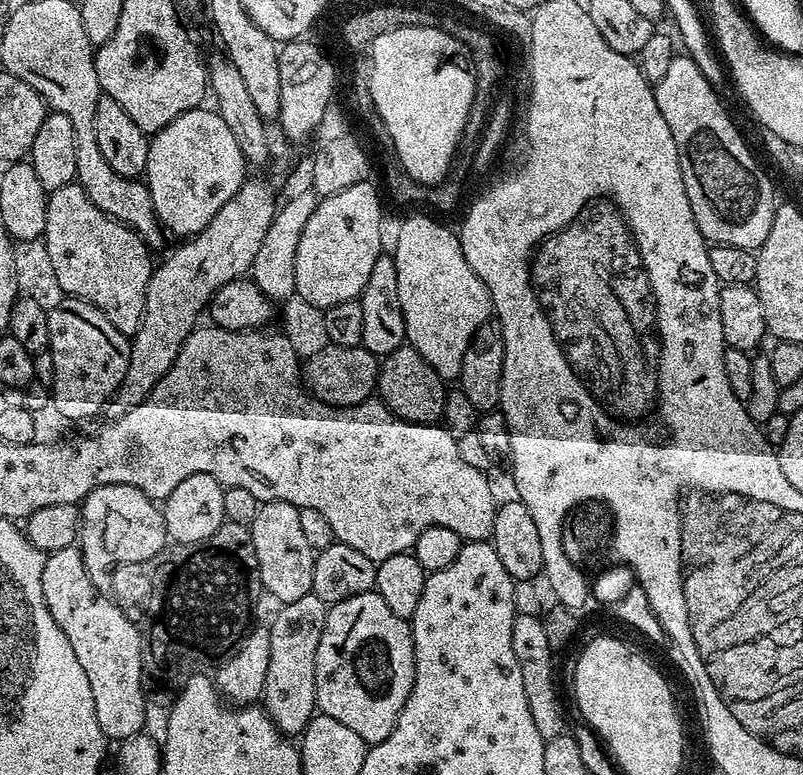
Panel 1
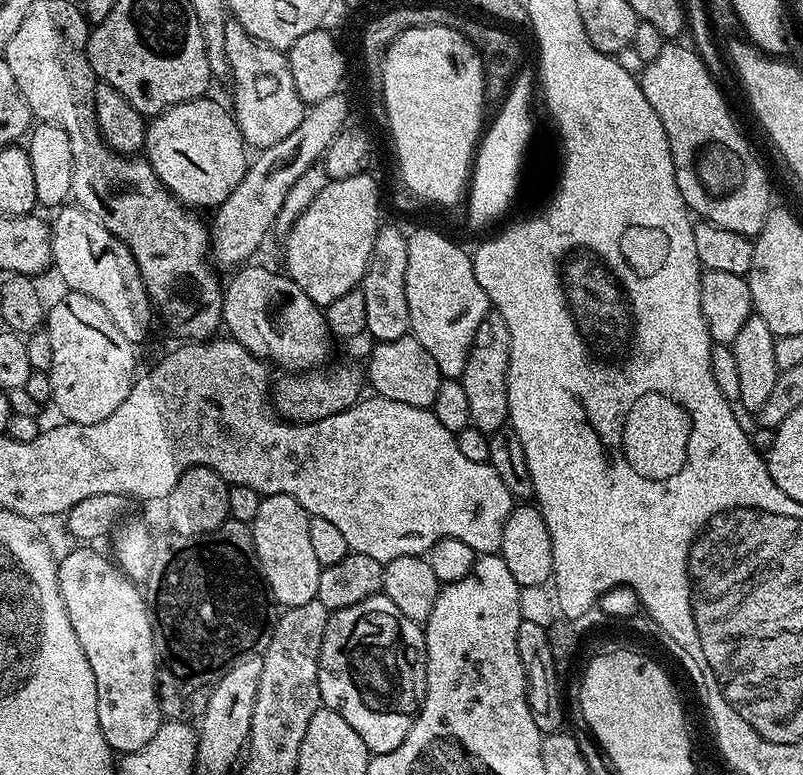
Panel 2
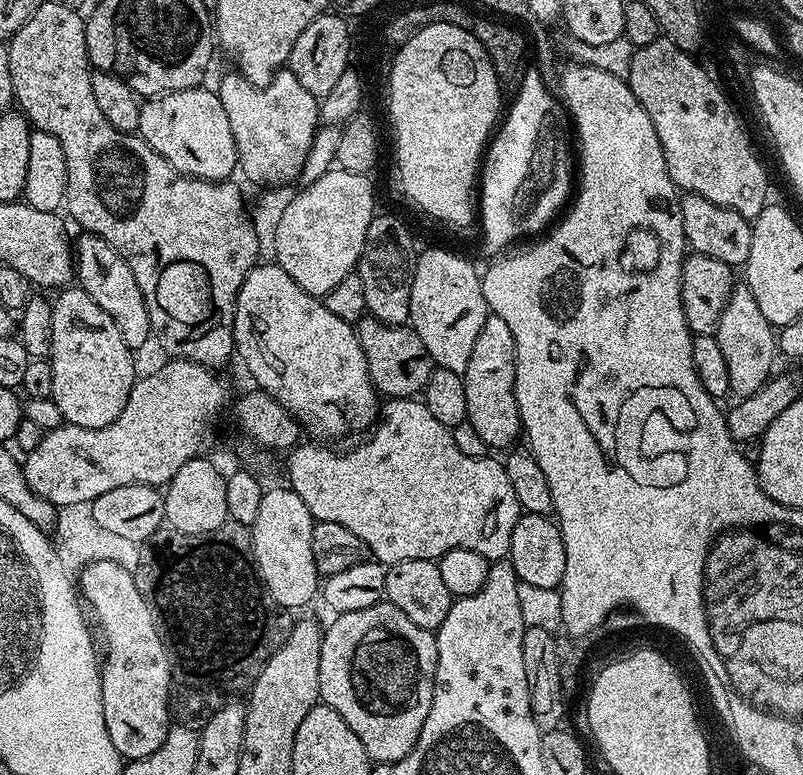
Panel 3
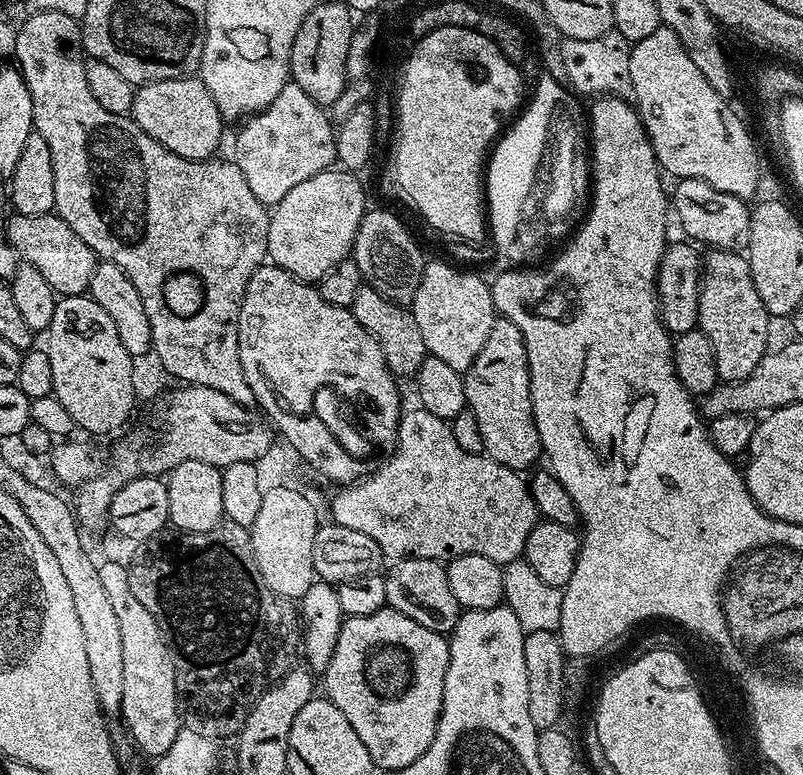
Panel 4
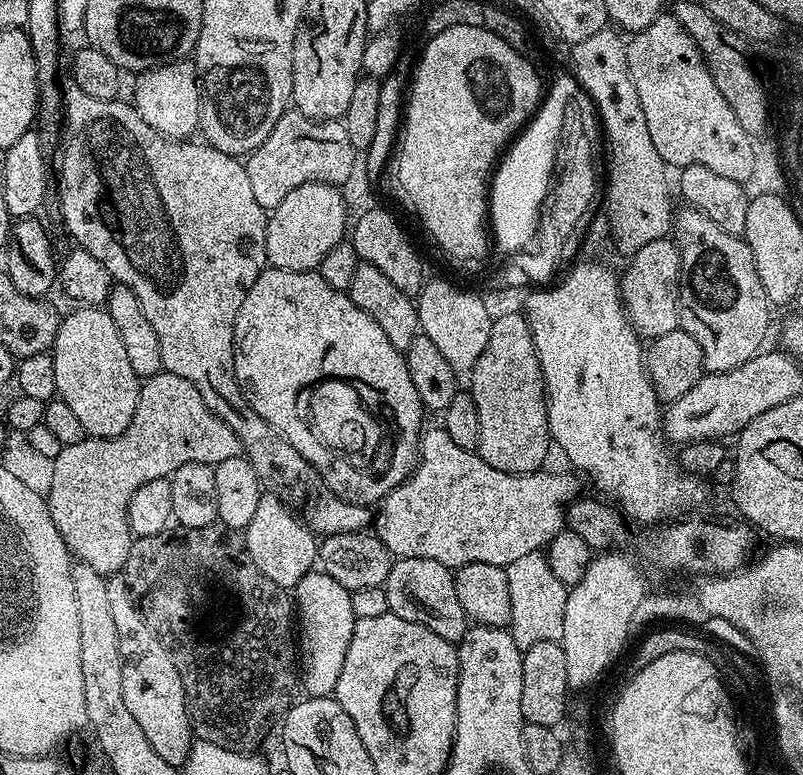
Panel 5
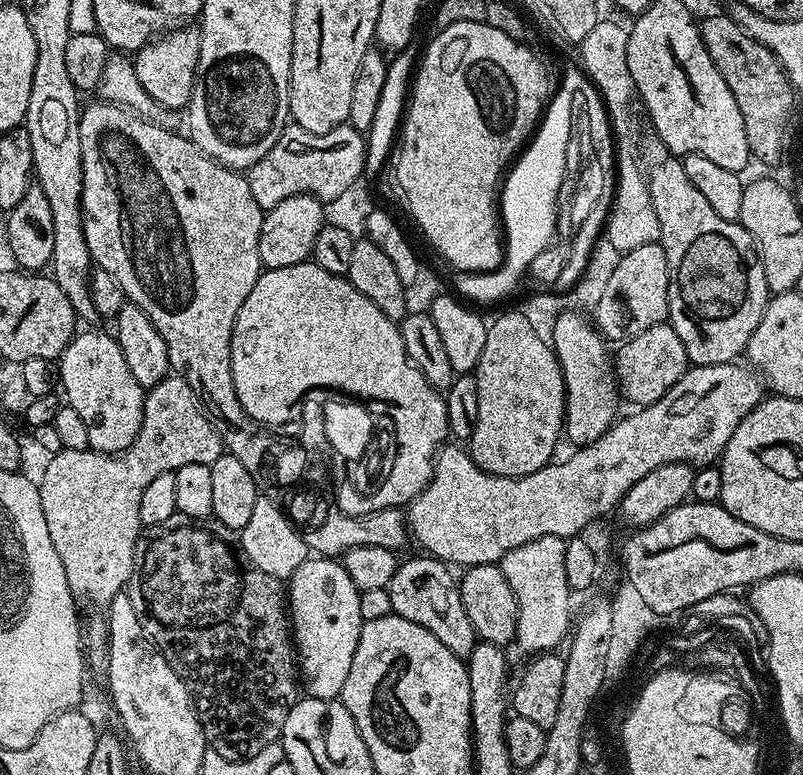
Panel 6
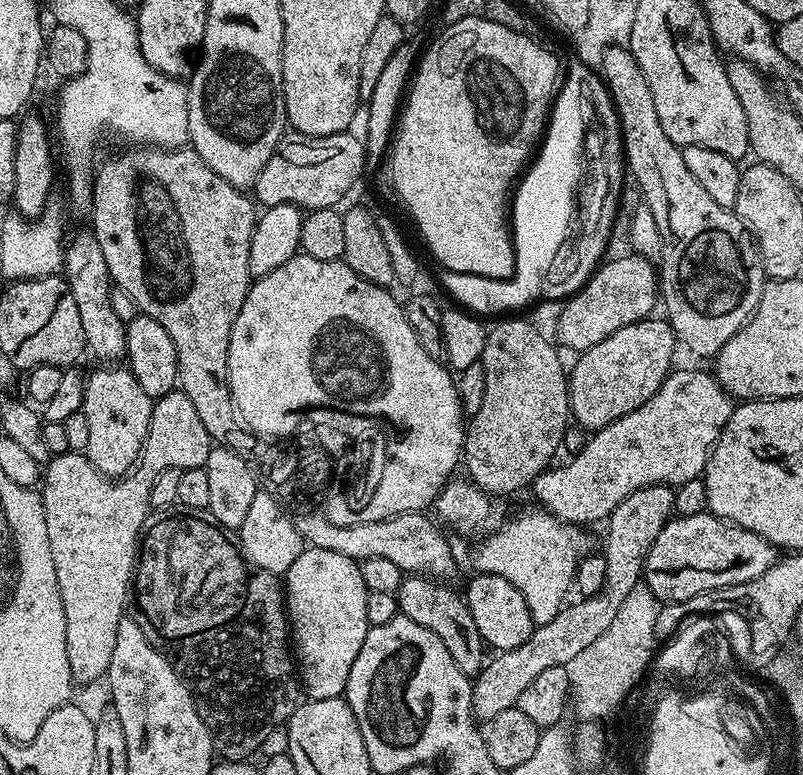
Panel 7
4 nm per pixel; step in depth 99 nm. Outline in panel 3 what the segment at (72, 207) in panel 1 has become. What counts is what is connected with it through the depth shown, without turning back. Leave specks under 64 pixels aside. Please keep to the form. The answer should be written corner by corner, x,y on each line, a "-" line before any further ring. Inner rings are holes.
91,234
81,237
74,244
74,276
79,288
90,294
90,298
94,298
94,302
98,302
98,306
114,318
114,326
118,326
122,342
126,342
130,349
139,350
148,339
153,339
154,333
150,326
150,314
146,310
146,298
142,298
142,290
138,290
138,282
134,282
134,270
126,266
122,254
118,254
110,242

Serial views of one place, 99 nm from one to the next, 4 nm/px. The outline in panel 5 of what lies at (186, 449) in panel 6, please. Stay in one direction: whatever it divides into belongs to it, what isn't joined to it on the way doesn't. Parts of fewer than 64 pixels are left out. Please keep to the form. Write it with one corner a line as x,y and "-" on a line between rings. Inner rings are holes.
161,370
141,383
134,418
130,418
130,426
126,426
122,434
101,440
85,438
82,442
61,447
58,458
53,462
54,482
46,497
48,513
50,518
54,518
54,526
58,534
62,534
71,555
79,563
90,566
90,570
108,578
123,569
132,549
134,537
128,525
128,507
138,486
171,477
172,472
178,470
178,466
186,466
186,462
197,460
214,466
218,462
226,462
226,458
241,455
241,452
238,434
234,434
222,418
208,409
206,402
202,402
202,394
198,394
186,378

